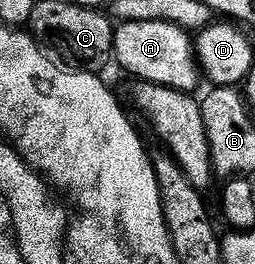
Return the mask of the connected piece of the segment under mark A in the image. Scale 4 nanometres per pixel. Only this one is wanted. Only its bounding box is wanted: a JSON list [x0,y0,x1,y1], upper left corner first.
[112,20,199,91]

